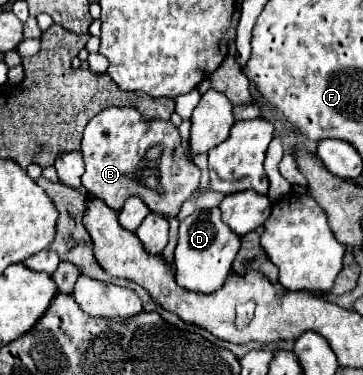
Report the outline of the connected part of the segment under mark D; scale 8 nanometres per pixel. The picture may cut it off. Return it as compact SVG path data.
M219 208L195 210L179 226L179 244L175 248L175 282L193 292L211 294L221 288L231 274L231 264L239 252L241 238L221 220Z

